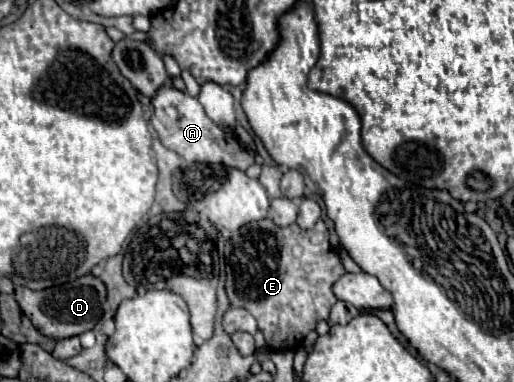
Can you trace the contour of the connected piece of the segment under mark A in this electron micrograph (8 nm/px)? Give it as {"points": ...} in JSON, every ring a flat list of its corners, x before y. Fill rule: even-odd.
{"points":[[162,84,152,102,152,118,150,124,158,132,160,142,180,154,186,162,206,162,206,164,226,164,238,170,246,170,254,158,246,152,246,148,236,140,234,134,226,134,218,128,204,112,202,104,192,98,188,92,176,90,172,84]]}

